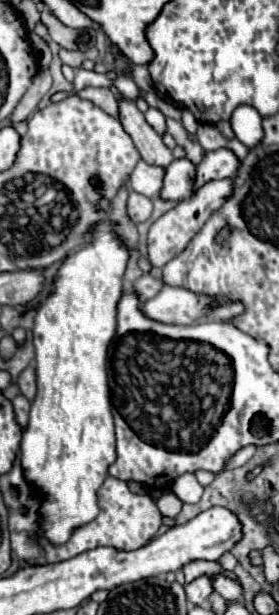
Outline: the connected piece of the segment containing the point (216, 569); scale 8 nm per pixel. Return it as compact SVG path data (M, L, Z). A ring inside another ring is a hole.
M191 561L183 567L183 573L185 573L185 583L191 583L193 579L201 577L201 575L225 575L225 577L231 577L237 581L237 575L233 571L227 571L223 569L217 561Z

